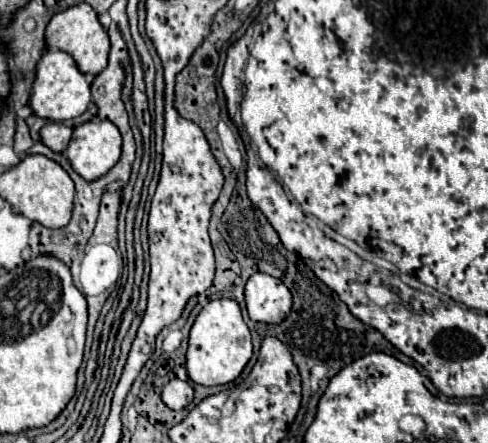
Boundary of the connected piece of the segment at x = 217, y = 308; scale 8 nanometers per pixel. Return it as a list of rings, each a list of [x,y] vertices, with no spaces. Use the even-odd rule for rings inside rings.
[[[213,299],[197,315],[187,349],[187,373],[193,383],[199,385],[227,385],[233,383],[253,357],[251,333],[243,321],[243,313],[233,299]]]

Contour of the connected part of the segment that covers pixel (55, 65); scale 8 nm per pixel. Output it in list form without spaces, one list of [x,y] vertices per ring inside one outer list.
[[[49,49],[37,67],[37,79],[33,83],[33,93],[31,93],[31,101],[29,101],[33,113],[43,119],[49,119],[49,121],[67,121],[67,119],[83,115],[87,111],[91,99],[93,99],[91,83],[87,81],[85,73],[79,71],[75,59],[65,51]]]

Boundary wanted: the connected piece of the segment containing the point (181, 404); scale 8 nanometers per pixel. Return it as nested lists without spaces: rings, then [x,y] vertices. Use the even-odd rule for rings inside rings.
[[[173,379],[163,387],[163,401],[167,407],[171,407],[173,411],[181,411],[185,409],[191,401],[193,401],[193,387],[187,381],[181,379]]]

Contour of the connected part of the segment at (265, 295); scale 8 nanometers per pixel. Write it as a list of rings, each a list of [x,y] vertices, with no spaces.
[[[255,273],[245,287],[245,301],[251,321],[281,323],[291,313],[293,297],[281,279],[267,273]]]

